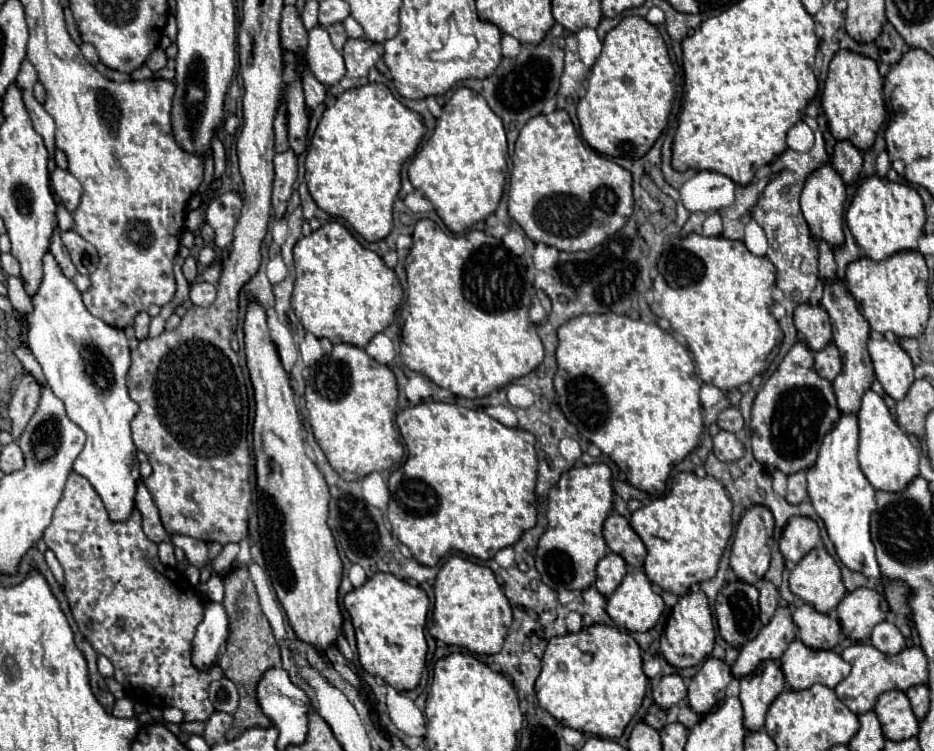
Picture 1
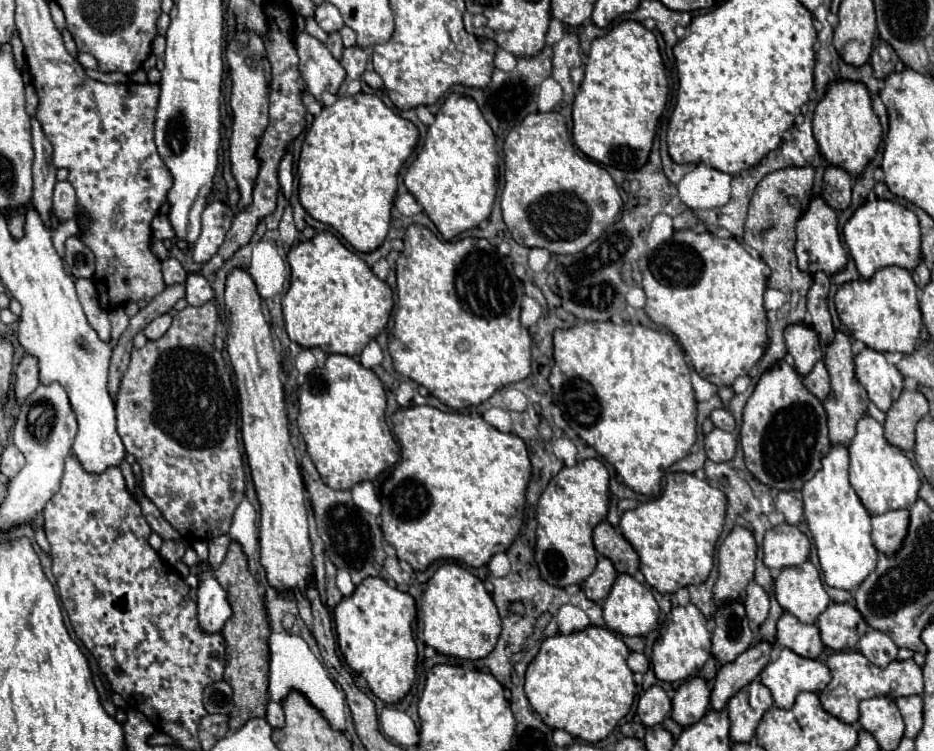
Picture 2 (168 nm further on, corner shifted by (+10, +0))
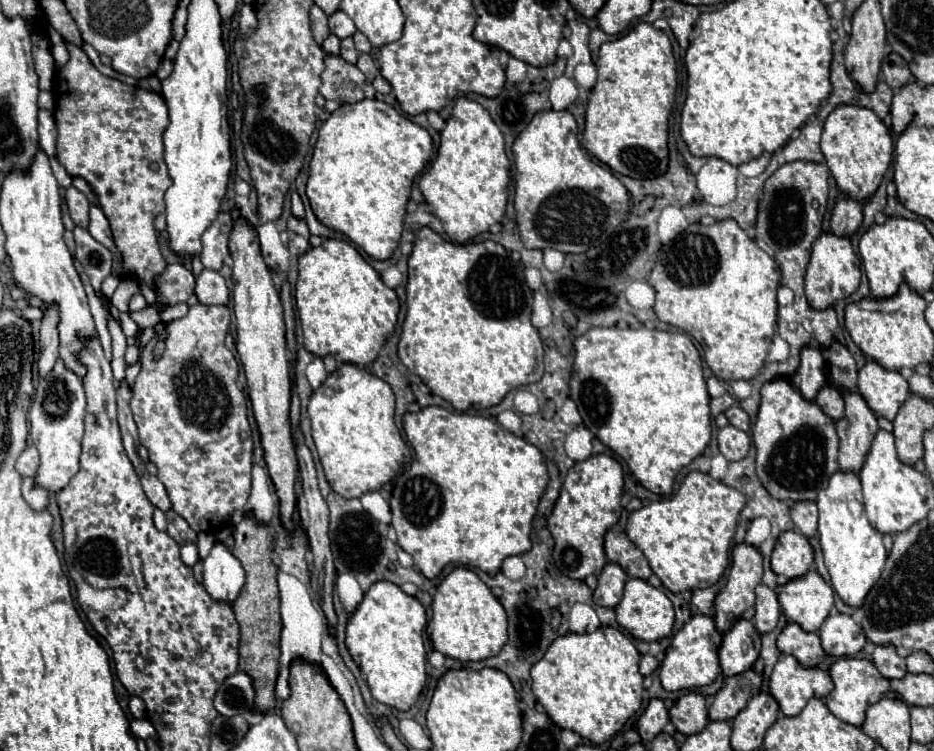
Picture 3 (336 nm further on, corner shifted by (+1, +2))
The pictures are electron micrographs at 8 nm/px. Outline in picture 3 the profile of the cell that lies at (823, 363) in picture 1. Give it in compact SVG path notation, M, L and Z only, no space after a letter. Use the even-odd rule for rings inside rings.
M827 382L827 384L817 392L817 396L815 396L815 404L817 404L827 416L831 416L833 420L843 418L845 404L843 404L843 398L841 398L839 388L835 388L833 384Z

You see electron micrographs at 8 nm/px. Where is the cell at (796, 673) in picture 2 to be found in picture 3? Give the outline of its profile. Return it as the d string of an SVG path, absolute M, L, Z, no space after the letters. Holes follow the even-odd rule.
M783 654L773 668L769 688L781 712L785 716L797 716L807 706L809 698L825 698L833 690L833 680L829 672L805 668L795 656Z

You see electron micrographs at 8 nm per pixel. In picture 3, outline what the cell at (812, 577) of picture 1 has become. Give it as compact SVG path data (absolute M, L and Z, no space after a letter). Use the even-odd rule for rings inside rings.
M817 570L783 584L779 604L791 622L797 622L807 632L817 632L833 610L833 588Z

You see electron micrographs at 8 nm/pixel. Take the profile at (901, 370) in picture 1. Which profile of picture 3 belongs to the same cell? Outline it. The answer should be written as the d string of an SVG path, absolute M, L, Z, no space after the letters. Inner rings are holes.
M869 360L859 370L857 390L871 410L877 416L885 416L887 420L895 418L899 406L909 396L907 380L897 370L887 370L875 360Z

